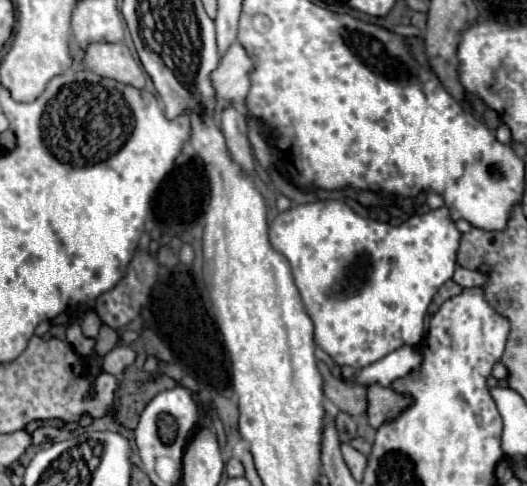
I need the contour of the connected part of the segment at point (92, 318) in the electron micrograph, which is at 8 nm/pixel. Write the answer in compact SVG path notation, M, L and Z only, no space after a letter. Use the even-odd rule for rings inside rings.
M88 311L84 317L82 317L82 333L86 337L98 337L98 329L100 329L102 321L100 317L96 315L96 311Z

